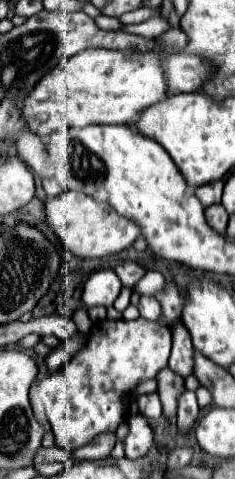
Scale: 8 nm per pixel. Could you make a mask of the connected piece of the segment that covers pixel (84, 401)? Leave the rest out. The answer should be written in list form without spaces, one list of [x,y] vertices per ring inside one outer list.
[[[101,320],[93,324],[89,340],[71,356],[63,370],[35,382],[29,391],[35,417],[49,418],[57,444],[67,452],[91,442],[103,432],[115,432],[125,420],[123,400],[133,394],[139,382],[155,378],[167,366],[171,352],[171,330],[157,322]]]

